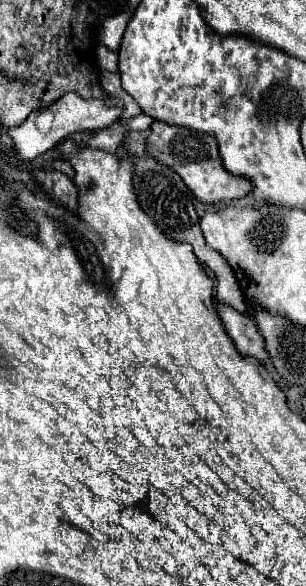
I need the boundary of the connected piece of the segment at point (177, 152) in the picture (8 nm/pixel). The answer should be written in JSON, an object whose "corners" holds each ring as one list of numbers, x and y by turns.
{"corners":[[154,122,150,126,150,134,146,140,146,152,160,164,174,170,190,188,190,192,196,196,196,200,200,200,206,206,230,204,232,200,240,200,252,190,252,184,248,184,248,180,238,180,238,176,228,176,228,172,224,172,216,140,212,140,212,136,208,134,200,134,182,126,168,126,164,122]]}

